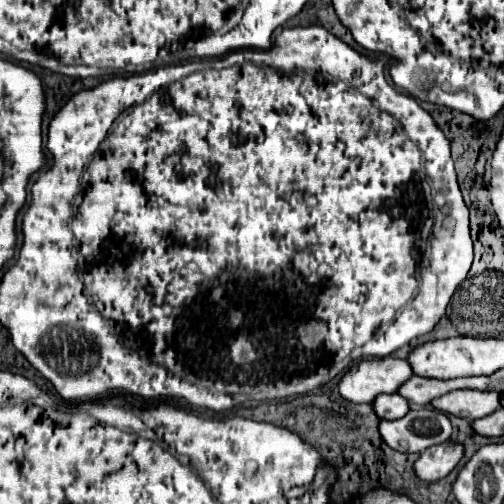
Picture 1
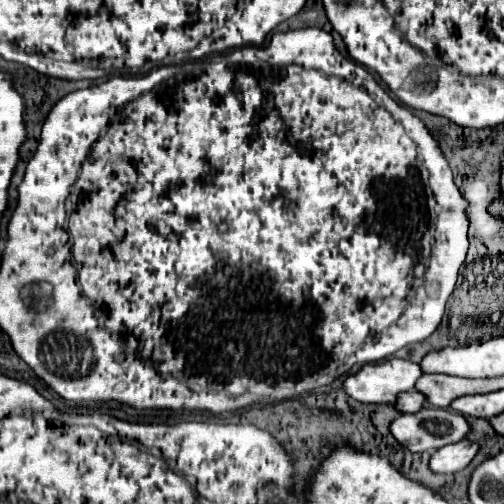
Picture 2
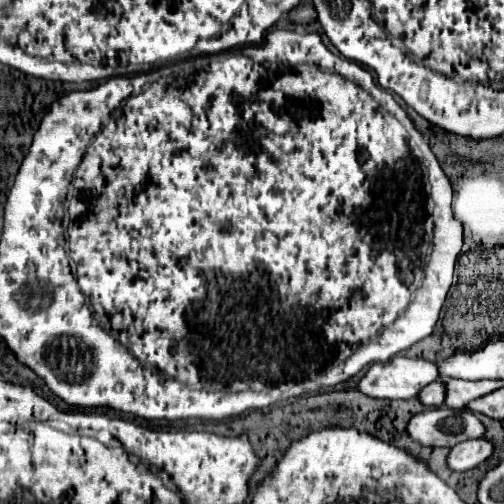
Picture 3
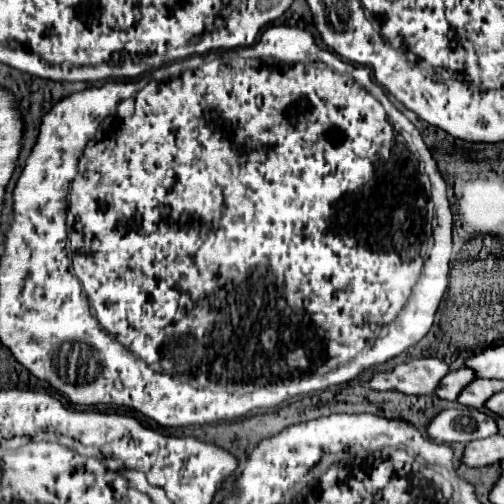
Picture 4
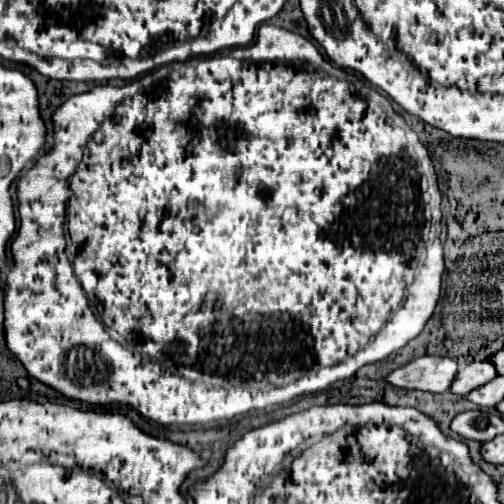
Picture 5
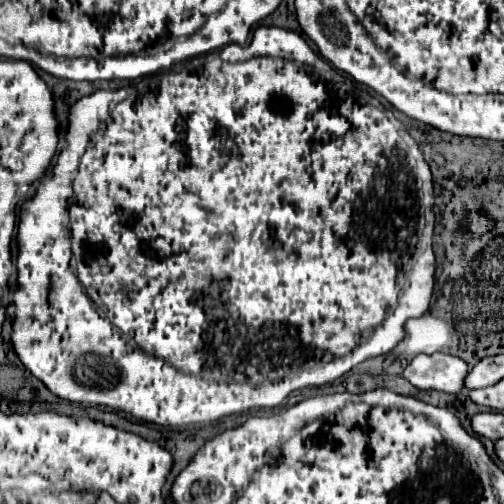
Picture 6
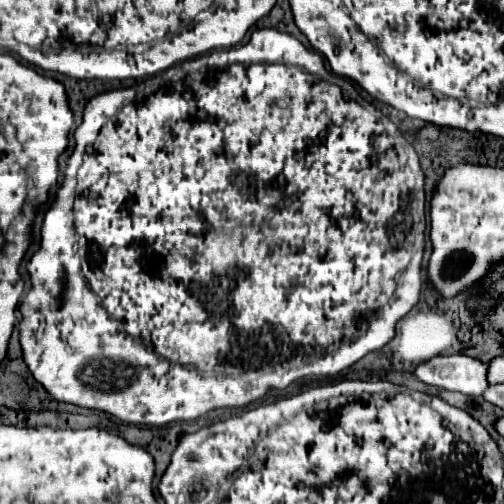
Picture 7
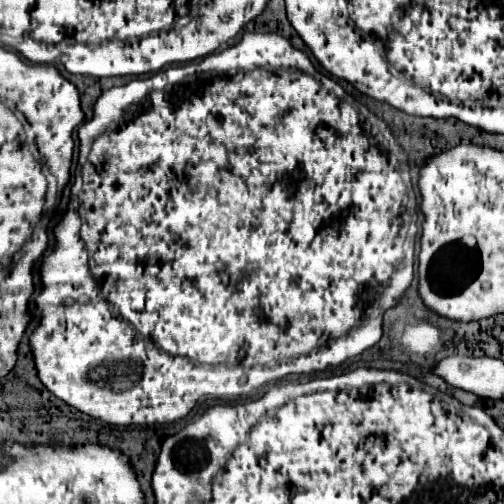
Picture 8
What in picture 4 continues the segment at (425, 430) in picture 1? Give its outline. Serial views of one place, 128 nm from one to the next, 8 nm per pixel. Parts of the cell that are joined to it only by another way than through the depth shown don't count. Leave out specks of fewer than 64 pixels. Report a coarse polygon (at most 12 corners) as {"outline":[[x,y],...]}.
{"outline":[[450,408],[426,424],[442,444],[470,442],[498,432],[480,410]]}

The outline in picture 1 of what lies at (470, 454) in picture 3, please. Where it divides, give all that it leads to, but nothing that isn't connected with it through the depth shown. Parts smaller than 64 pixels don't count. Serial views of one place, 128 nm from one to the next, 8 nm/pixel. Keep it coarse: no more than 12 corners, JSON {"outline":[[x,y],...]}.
{"outline":[[462,444],[426,448],[414,462],[424,482],[446,478],[462,458]]}

